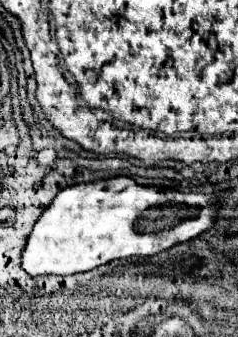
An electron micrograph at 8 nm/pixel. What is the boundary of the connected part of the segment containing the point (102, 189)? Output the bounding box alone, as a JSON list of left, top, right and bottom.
[21,177,221,277]

